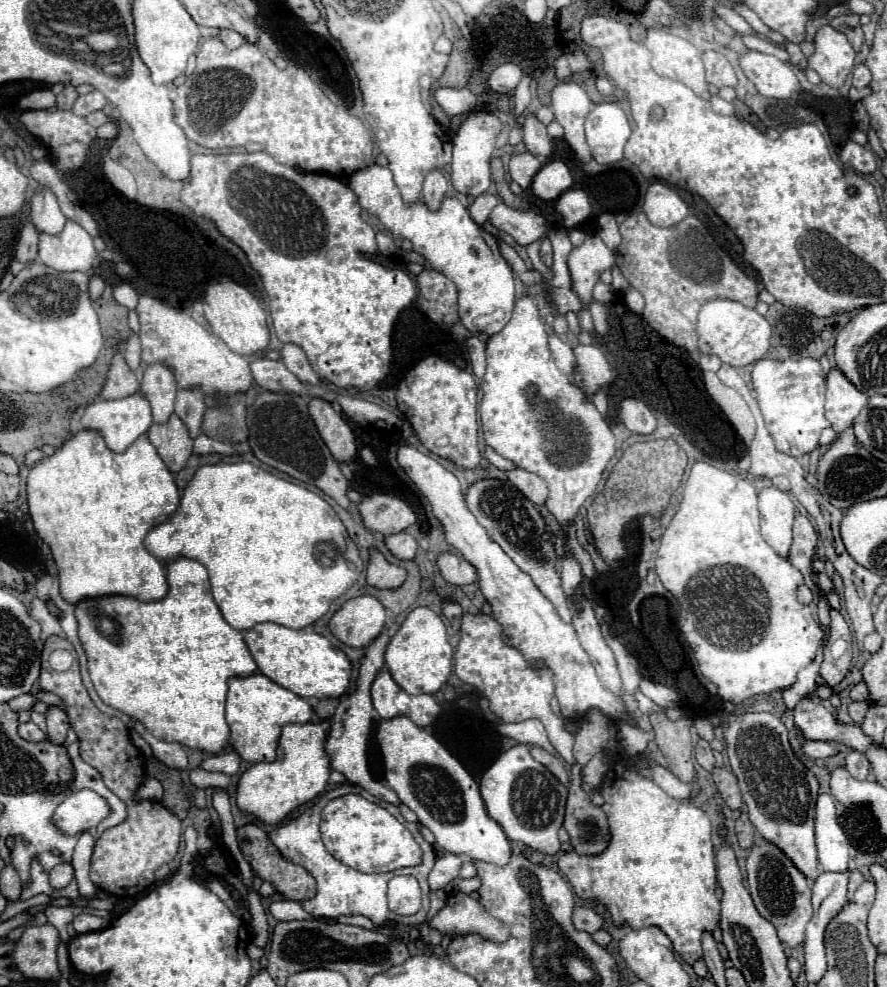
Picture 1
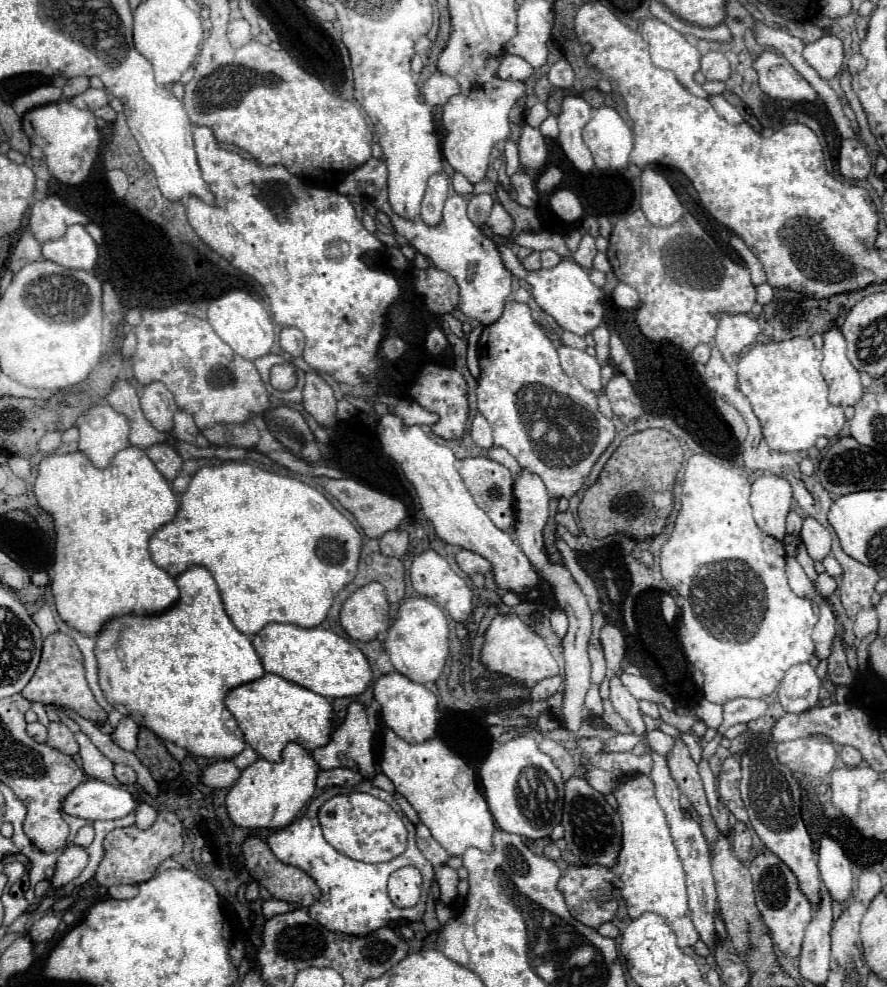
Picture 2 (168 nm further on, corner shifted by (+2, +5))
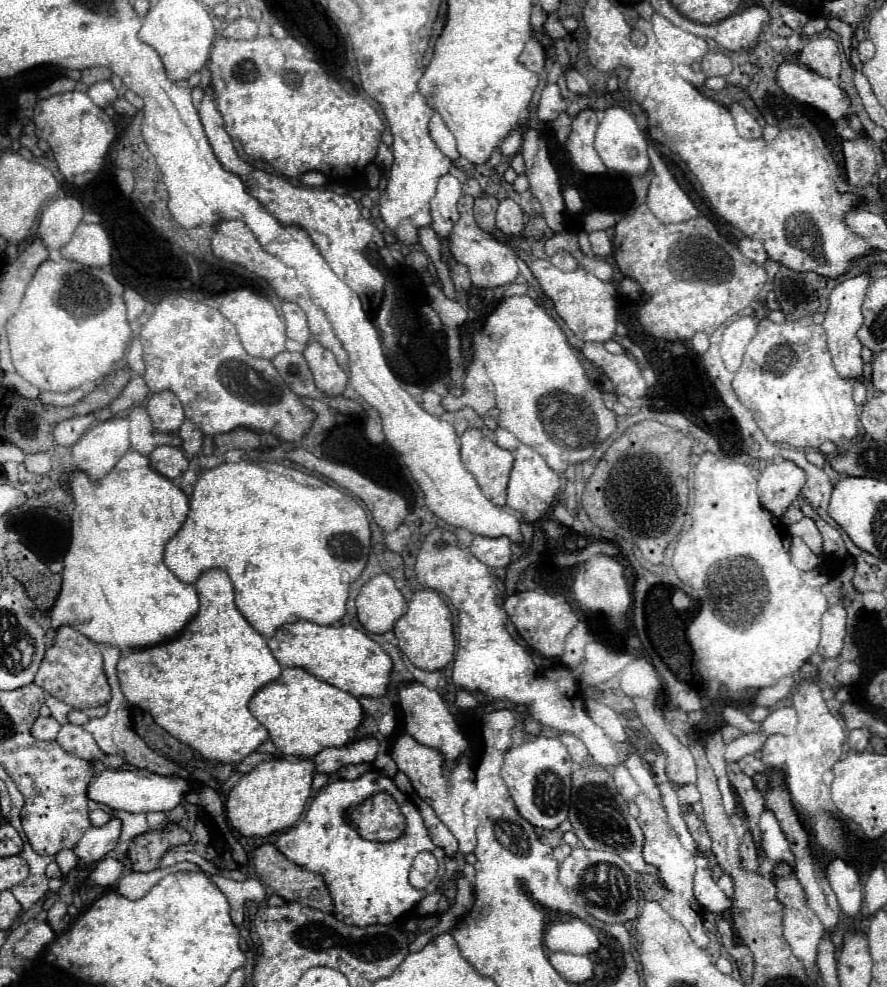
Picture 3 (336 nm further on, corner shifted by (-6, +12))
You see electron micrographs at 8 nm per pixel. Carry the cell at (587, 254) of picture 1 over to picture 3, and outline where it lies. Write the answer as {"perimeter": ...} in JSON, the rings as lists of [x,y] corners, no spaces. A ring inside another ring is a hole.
{"perimeter":[[[606,231],[591,232],[589,234],[589,242],[593,254],[599,256],[599,258],[605,258],[612,253],[612,243],[609,242]]]}

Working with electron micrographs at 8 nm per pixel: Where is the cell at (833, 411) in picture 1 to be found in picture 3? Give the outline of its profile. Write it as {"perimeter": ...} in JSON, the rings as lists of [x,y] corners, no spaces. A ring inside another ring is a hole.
{"perimeter":[[[857,276],[851,280],[845,280],[843,284],[835,286],[829,296],[829,308],[825,312],[825,322],[823,328],[827,332],[827,344],[829,344],[829,352],[833,356],[833,366],[837,370],[837,374],[845,380],[861,380],[863,378],[863,360],[861,360],[861,342],[857,340],[857,330],[863,324],[863,316],[861,316],[861,302],[867,294],[867,286],[869,286],[869,276]]]}

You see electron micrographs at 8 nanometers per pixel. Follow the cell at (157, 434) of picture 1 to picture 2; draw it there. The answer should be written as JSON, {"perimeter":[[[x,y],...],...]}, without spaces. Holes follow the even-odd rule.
{"perimeter":[[[161,443],[161,445],[153,445],[147,449],[147,457],[155,463],[157,471],[171,483],[179,471],[181,471],[181,465],[183,465],[183,459],[177,455],[175,447],[167,445],[167,443]]]}

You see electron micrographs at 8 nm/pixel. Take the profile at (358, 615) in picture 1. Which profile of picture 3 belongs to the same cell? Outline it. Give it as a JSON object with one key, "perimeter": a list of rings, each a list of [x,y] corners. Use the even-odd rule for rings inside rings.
{"perimeter":[[[379,574],[361,588],[355,606],[361,626],[371,634],[383,634],[393,630],[395,622],[403,616],[405,598],[389,574]]]}

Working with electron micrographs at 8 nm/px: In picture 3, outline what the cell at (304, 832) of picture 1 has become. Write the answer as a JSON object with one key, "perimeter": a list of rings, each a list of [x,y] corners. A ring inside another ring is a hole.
{"perimeter":[[[377,770],[365,772],[357,780],[333,780],[323,788],[311,802],[307,814],[299,824],[279,834],[275,846],[295,864],[321,874],[331,898],[333,898],[333,914],[337,920],[349,924],[349,926],[371,926],[371,924],[393,924],[403,912],[411,910],[415,904],[419,904],[427,894],[435,892],[439,878],[435,878],[433,884],[429,884],[425,890],[415,890],[407,882],[409,868],[413,864],[413,858],[419,852],[431,852],[443,874],[443,860],[445,854],[441,848],[433,846],[431,838],[427,836],[427,830],[423,826],[423,820],[419,816],[417,806],[399,792],[399,788],[393,784],[391,778],[383,776]],[[387,792],[391,794],[401,806],[403,814],[407,818],[405,834],[395,842],[369,842],[363,840],[355,828],[351,828],[345,822],[345,810],[353,804],[359,804],[361,800],[369,798],[371,794]]]}

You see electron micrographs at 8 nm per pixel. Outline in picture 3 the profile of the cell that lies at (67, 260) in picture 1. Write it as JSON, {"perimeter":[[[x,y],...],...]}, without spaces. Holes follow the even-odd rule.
{"perimeter":[[[81,222],[73,238],[59,252],[63,258],[83,266],[107,266],[111,262],[111,242],[99,224]]]}

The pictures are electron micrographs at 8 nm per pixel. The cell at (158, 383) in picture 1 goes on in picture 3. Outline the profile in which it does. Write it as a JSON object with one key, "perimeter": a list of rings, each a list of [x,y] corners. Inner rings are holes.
{"perimeter":[[[171,390],[151,394],[147,400],[147,412],[149,412],[155,428],[167,430],[167,432],[177,432],[185,418],[183,404]]]}

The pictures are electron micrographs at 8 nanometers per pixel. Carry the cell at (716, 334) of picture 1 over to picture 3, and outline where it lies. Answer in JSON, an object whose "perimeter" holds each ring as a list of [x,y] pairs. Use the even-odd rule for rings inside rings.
{"perimeter":[[[741,316],[735,318],[723,332],[721,340],[721,356],[725,360],[725,366],[731,372],[737,372],[743,360],[743,350],[749,344],[749,340],[757,332],[757,320],[753,316]]]}

